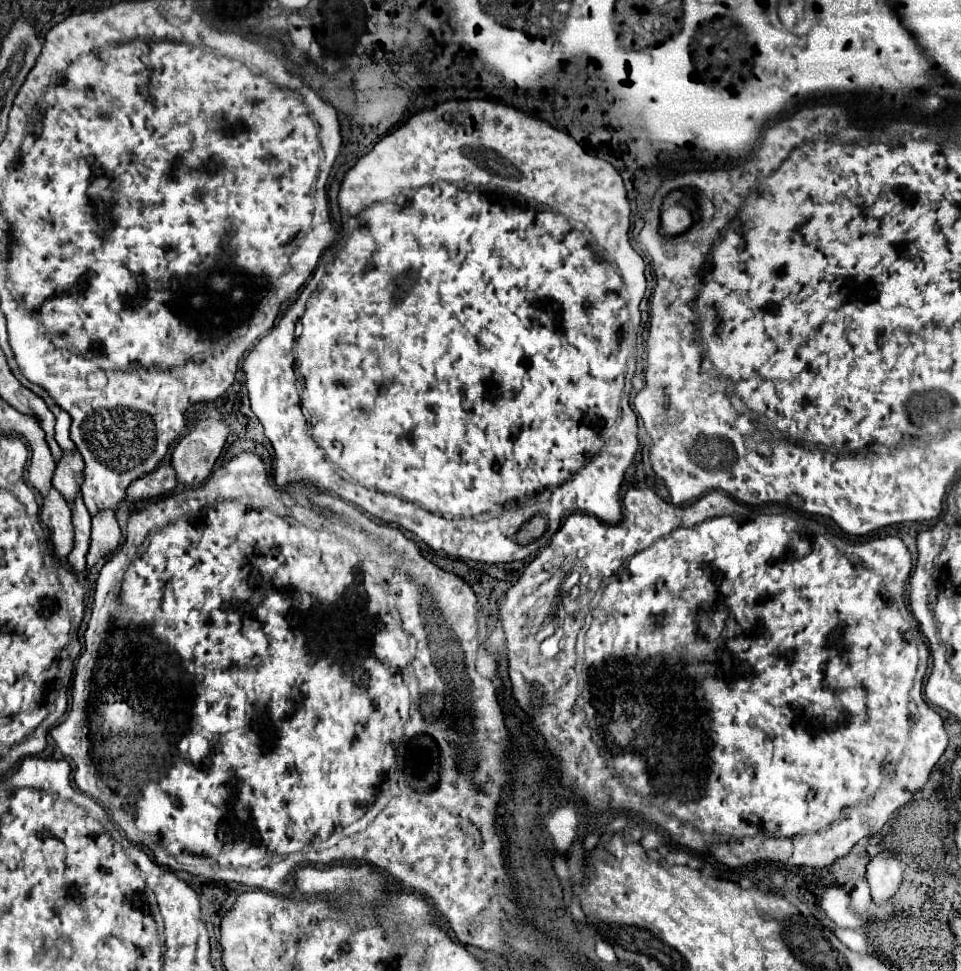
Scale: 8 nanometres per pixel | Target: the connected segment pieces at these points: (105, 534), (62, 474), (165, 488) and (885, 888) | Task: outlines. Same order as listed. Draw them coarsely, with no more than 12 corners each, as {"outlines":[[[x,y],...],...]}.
{"outlines":[[[109,509],[93,515],[87,567],[109,557],[121,529]],[[63,451],[53,487],[71,503],[81,487],[81,453]],[[159,465],[133,481],[131,501],[161,497],[177,485],[175,469]],[[891,851],[867,865],[875,903],[887,903],[901,885],[903,867]]]}

